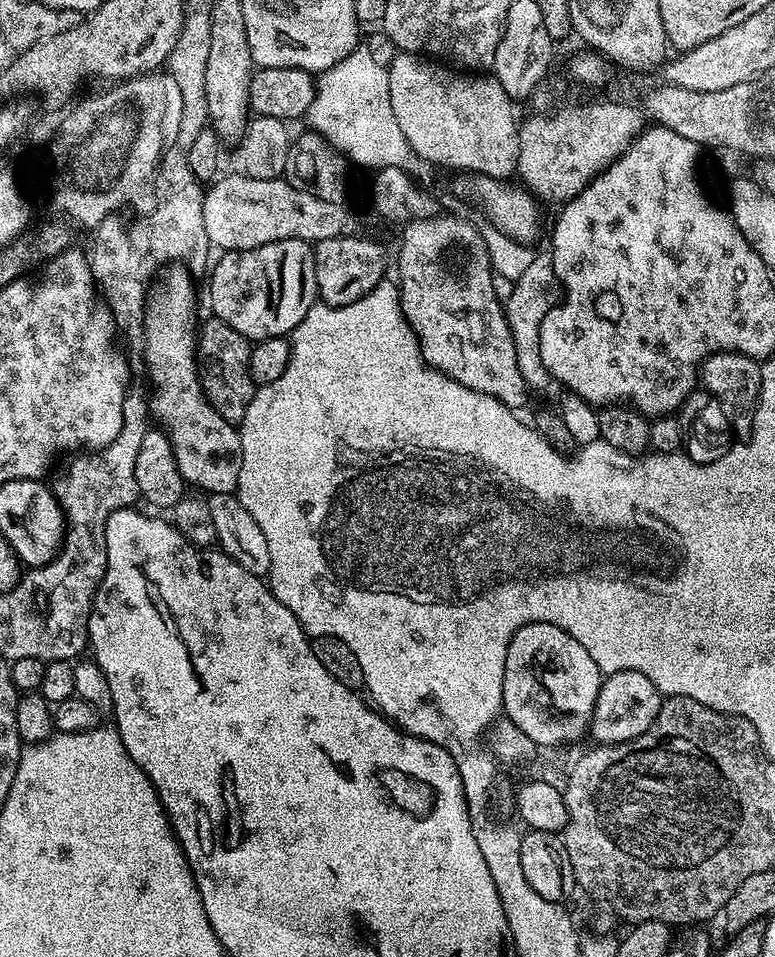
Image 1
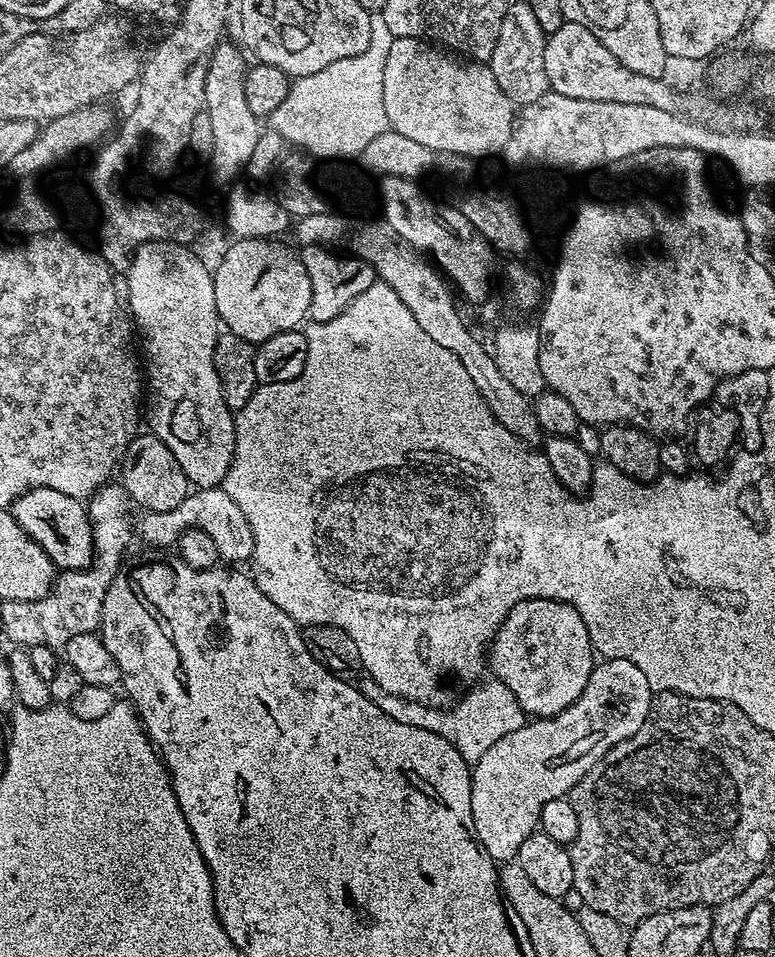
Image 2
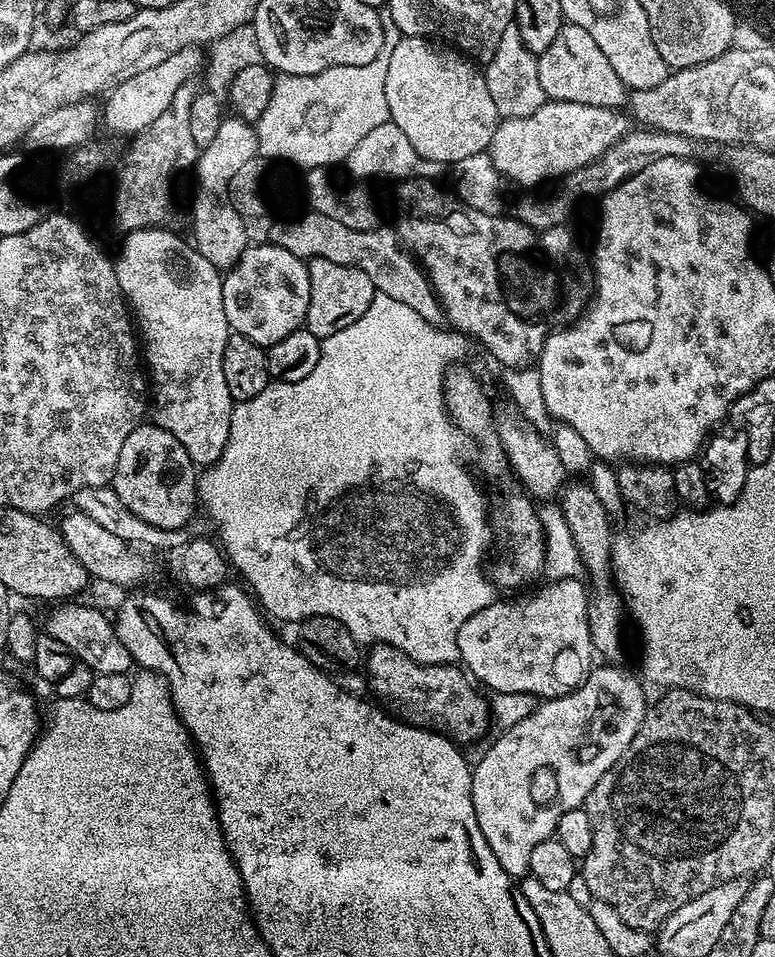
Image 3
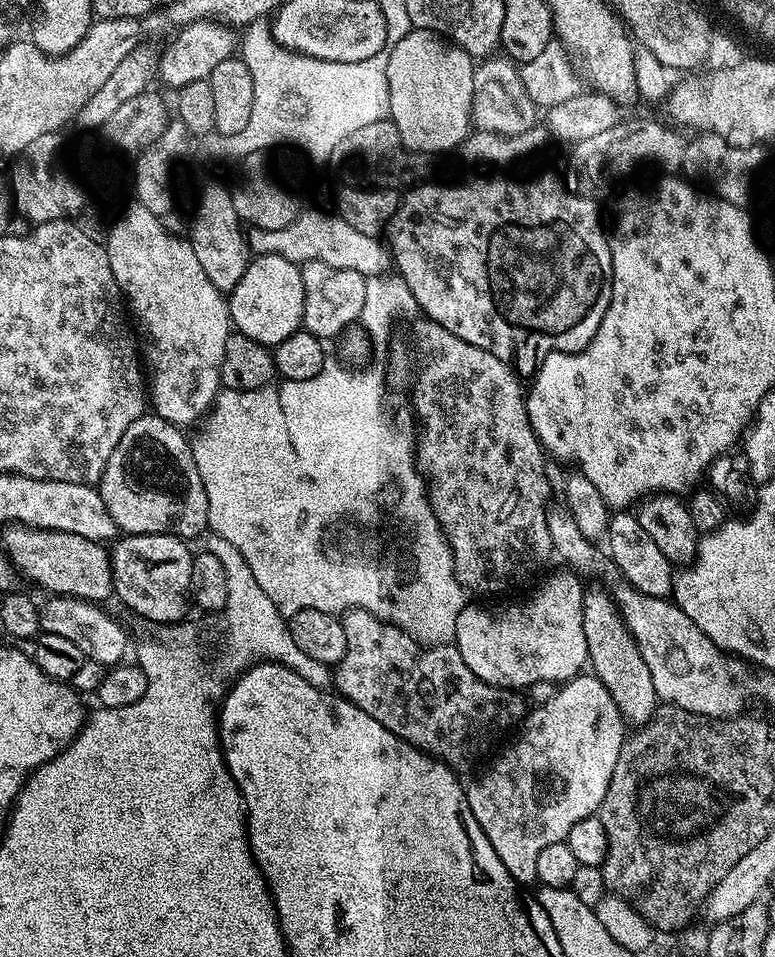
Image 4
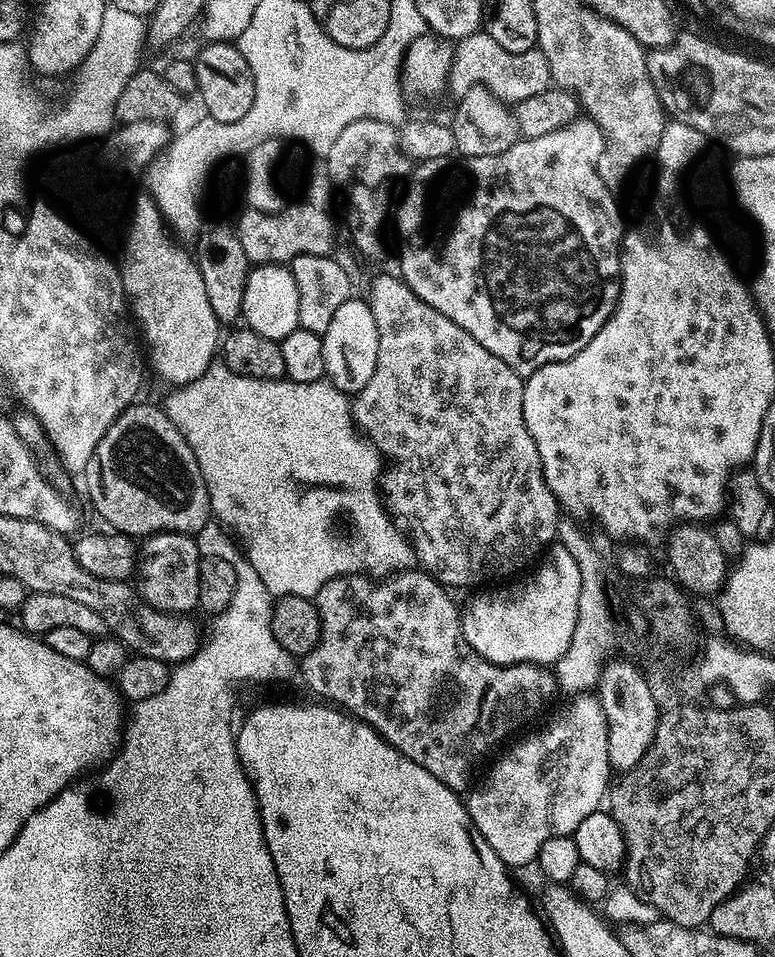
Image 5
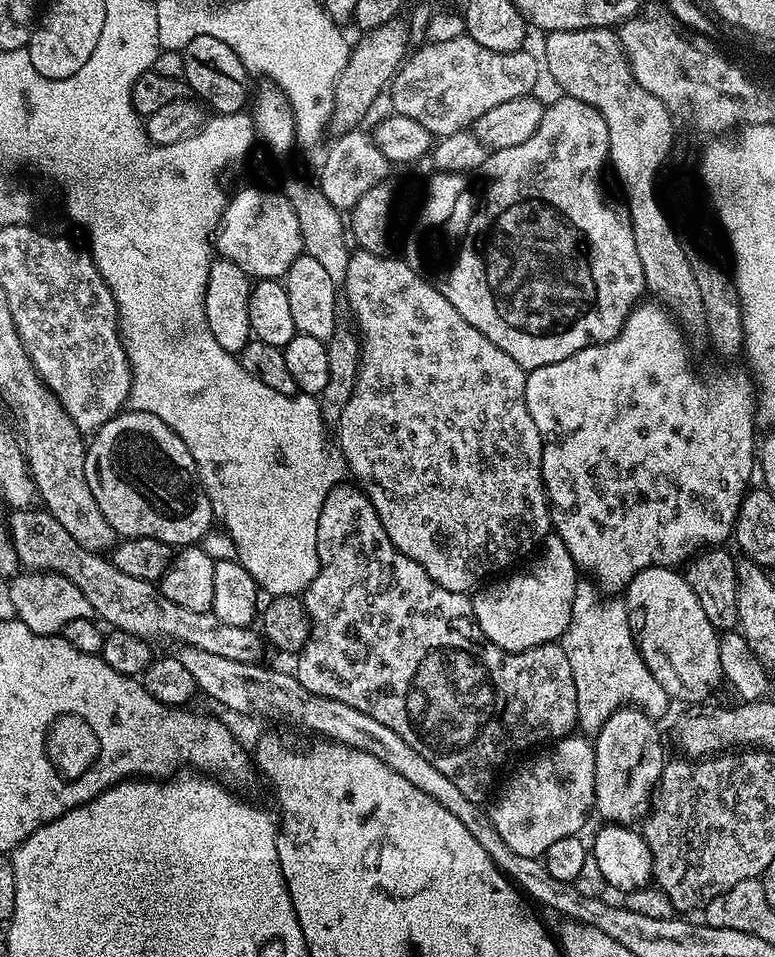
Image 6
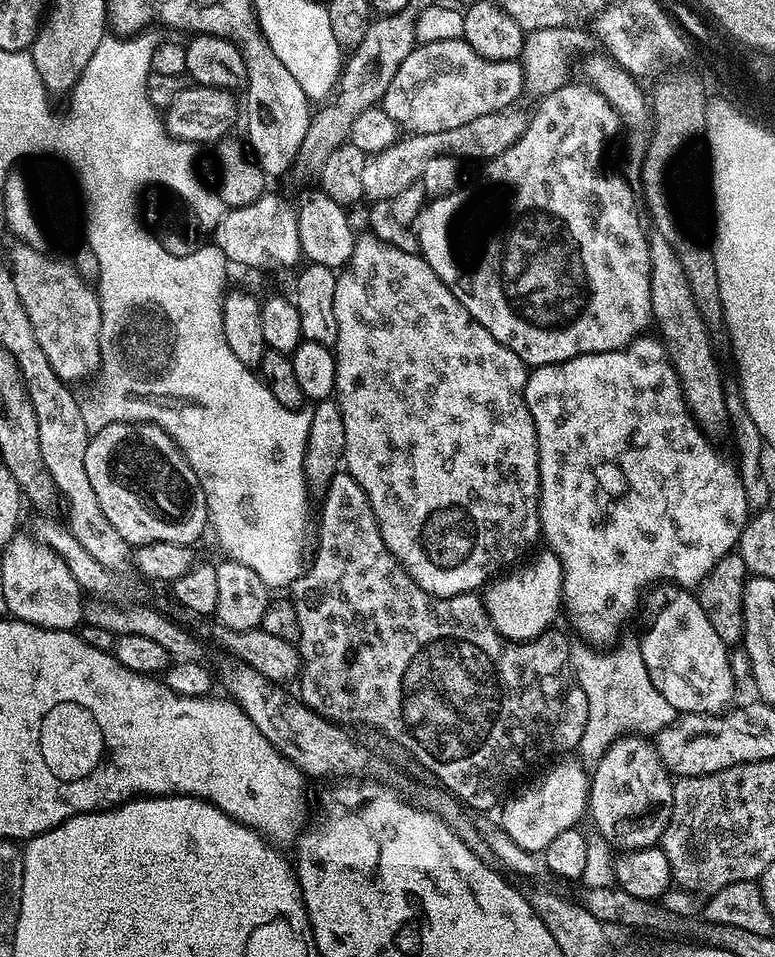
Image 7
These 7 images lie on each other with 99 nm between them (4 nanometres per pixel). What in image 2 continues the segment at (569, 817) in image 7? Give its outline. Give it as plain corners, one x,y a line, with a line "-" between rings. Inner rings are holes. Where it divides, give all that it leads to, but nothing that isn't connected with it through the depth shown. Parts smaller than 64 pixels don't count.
604,660
593,667
586,686
580,689
580,696
569,708
557,716
529,719
520,730
498,740
487,750
476,764
471,765
470,786
472,828
485,852
497,862
515,861
522,842
526,842
526,838
537,831
544,807
555,800
565,799
581,778
595,768
611,748
638,734
642,722
652,709
653,695
648,680
642,670
634,666
634,662

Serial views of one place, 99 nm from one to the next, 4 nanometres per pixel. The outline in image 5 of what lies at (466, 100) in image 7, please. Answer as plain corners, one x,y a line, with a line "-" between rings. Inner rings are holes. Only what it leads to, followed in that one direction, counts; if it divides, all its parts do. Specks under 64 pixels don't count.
481,30
455,45
452,73
448,76
448,82
451,91
456,91
456,94
463,94
471,88
488,88
499,100
515,106
521,100
541,95
550,88
553,79
546,58
539,48
531,48
522,54
510,54
510,50
502,50
502,46
494,42
487,30

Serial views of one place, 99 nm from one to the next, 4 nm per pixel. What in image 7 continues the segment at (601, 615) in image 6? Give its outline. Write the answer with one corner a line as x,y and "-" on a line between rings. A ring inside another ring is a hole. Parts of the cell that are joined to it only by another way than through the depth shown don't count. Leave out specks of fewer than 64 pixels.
582,642
572,644
572,672
582,686
587,702
586,725
576,752
579,759
588,766
594,766
600,761
609,746
621,737
641,735
648,738
659,735
678,715
674,706
654,686
639,645
621,646
601,652

